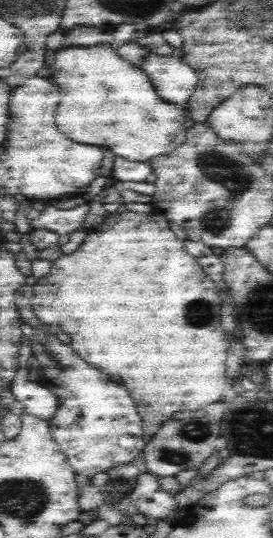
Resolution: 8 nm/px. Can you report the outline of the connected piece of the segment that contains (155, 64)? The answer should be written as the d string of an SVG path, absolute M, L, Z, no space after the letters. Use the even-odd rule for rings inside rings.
M132 41L123 44L118 55L134 63L134 67L140 67L148 75L156 93L166 103L174 103L180 107L190 99L196 89L197 71L187 63L182 63L181 58L150 53Z

